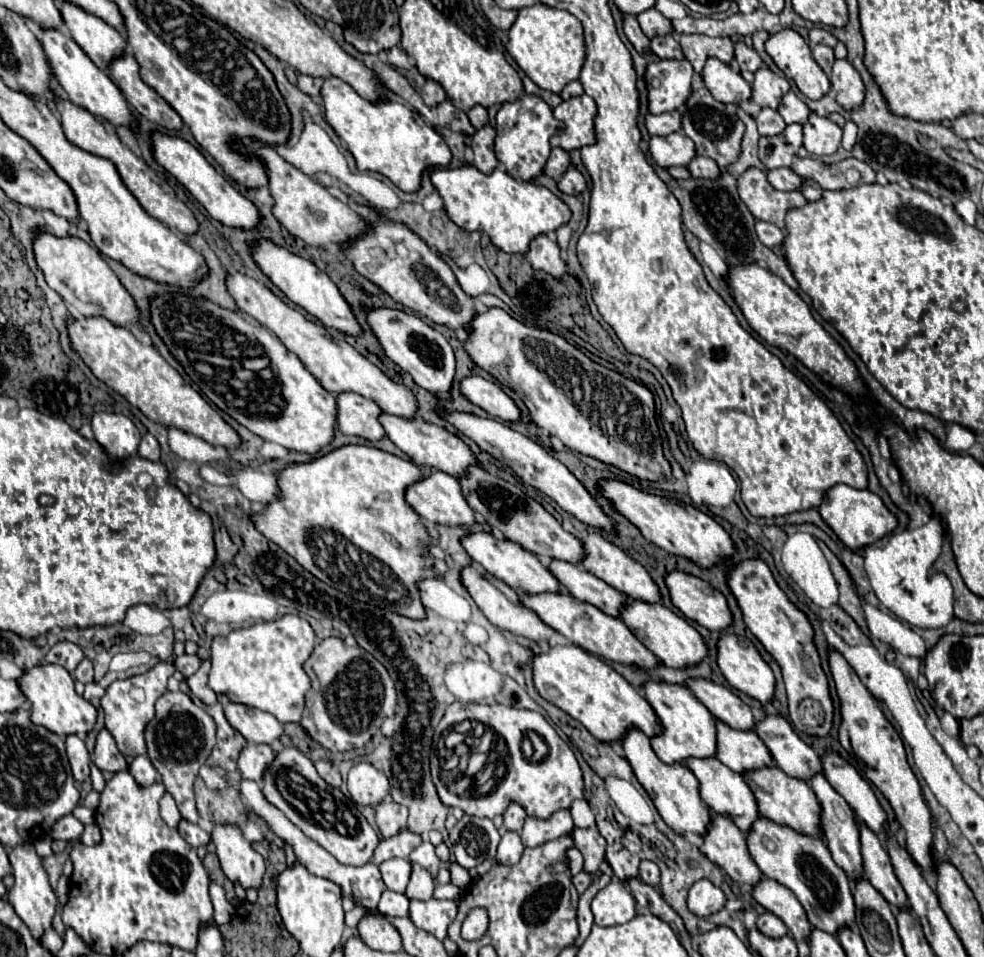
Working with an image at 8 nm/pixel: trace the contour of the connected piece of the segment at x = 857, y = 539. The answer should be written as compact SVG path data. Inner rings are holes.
M837 484L827 490L827 494L823 496L823 502L819 506L819 514L825 520L825 524L837 534L837 538L851 550L869 546L871 542L883 538L897 526L895 516L885 508L885 504L881 502L881 498L877 494L873 494L869 490L857 490L857 488L845 486L845 484Z

